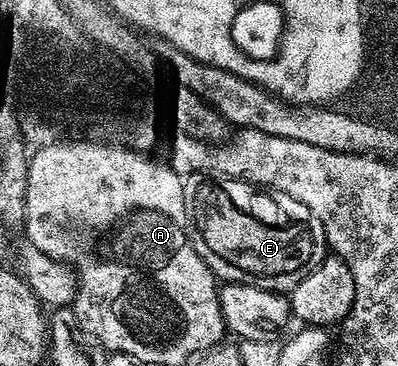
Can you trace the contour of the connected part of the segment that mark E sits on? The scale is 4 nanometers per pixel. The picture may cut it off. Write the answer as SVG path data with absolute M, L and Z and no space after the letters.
M190 175L184 181L184 186L185 222L189 241L218 281L246 284L268 292L288 294L325 259L325 231L315 214L311 214L311 210L303 206L303 202L295 202L295 198L279 190L258 188L246 180L224 179L214 175Z

